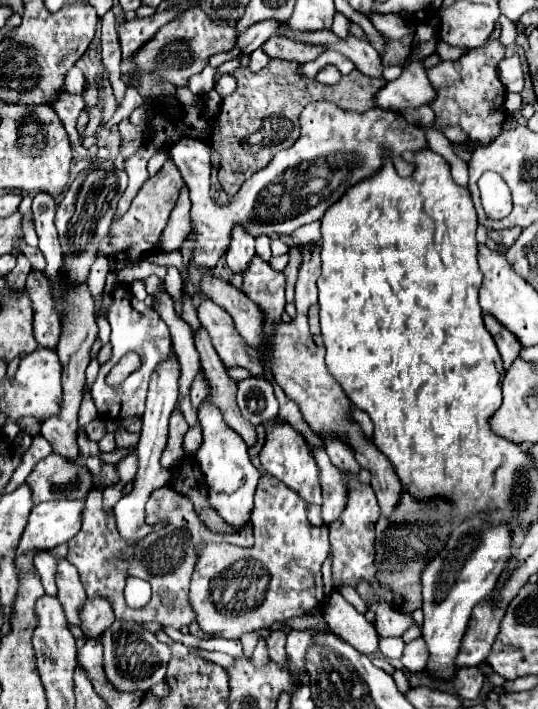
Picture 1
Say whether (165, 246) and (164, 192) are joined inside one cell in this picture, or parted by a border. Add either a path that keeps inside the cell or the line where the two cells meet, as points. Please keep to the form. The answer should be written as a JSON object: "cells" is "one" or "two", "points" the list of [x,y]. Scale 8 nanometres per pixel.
{"cells":"two","points":[[157,250],[157,241],[159,241],[160,234],[168,223],[172,210],[176,207],[180,191],[185,183]]}

